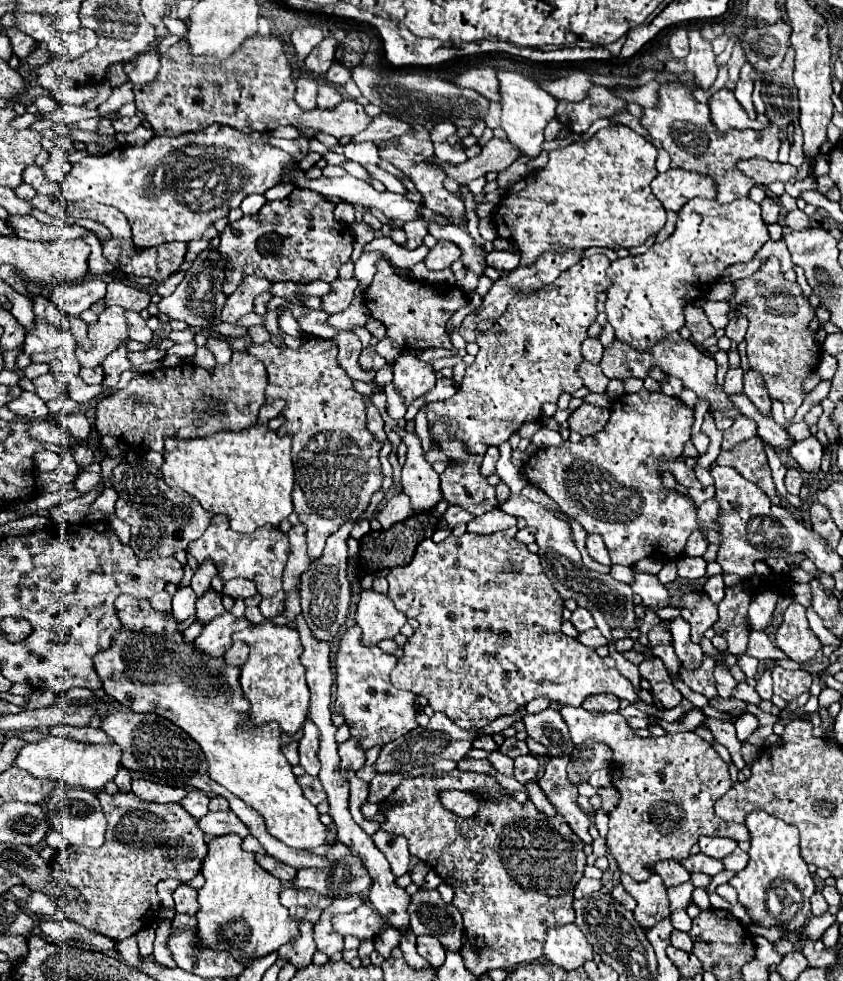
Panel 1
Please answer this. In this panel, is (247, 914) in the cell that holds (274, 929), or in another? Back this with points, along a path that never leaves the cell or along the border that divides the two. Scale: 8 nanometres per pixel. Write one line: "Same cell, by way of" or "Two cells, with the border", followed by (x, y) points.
Same cell, by way of (278, 927)

